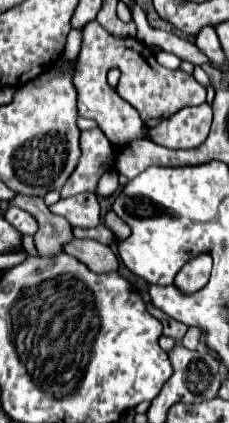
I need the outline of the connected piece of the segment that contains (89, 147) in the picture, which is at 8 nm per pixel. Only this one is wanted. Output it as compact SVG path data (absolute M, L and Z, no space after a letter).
M99 127L81 132L81 157L75 172L61 188L61 198L95 192L103 172L111 170L111 144Z

